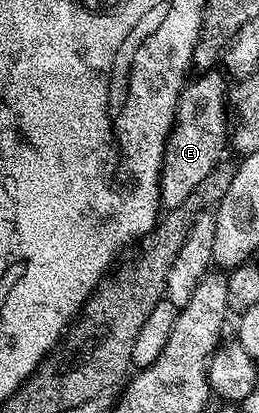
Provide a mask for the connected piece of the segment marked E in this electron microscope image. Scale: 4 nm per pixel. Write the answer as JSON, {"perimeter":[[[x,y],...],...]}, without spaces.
{"perimeter":[[[218,70],[195,77],[182,89],[174,111],[174,124],[166,138],[166,153],[160,174],[160,198],[162,208],[166,210],[179,206],[188,198],[188,194],[211,173],[218,160],[223,159],[224,150],[228,148],[227,77]]]}

